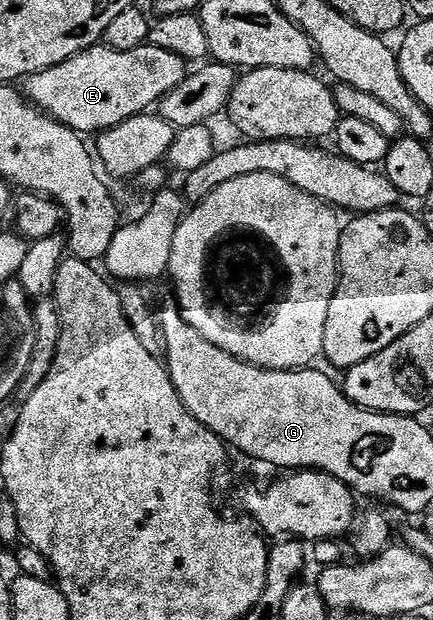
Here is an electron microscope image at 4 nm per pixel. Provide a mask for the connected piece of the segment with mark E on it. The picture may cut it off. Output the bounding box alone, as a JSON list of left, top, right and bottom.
[25,45,189,137]

